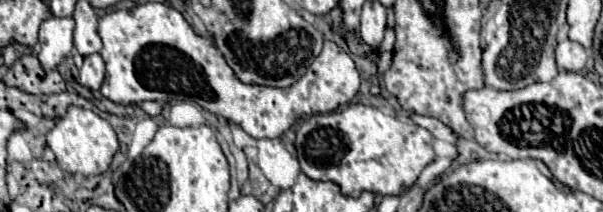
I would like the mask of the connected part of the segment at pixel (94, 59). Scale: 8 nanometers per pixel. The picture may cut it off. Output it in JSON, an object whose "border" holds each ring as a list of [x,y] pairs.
{"border":[[[89,55],[83,61],[83,67],[79,69],[79,83],[83,87],[89,87],[91,91],[97,91],[105,79],[105,63],[101,55]]]}

